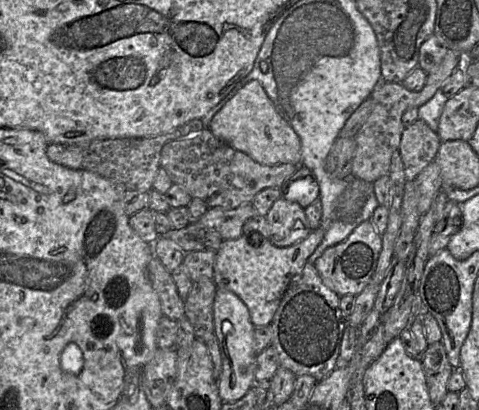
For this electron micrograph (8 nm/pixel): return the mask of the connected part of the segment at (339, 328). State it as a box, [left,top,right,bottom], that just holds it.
[271,262,346,381]

